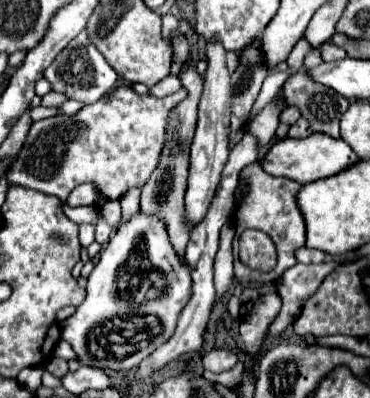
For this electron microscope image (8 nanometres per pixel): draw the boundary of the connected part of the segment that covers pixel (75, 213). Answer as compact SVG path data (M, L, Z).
M63 204L63 210L69 220L77 224L97 224L99 222L99 210L95 206L83 206L83 208L69 208Z

